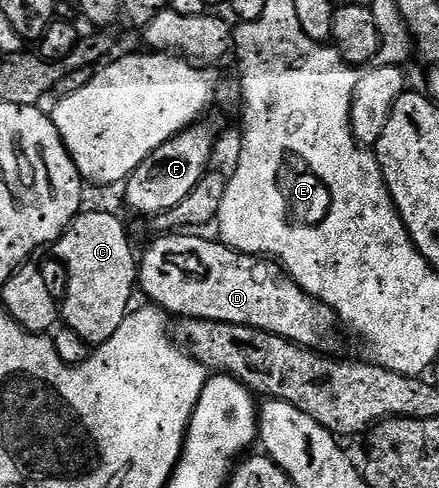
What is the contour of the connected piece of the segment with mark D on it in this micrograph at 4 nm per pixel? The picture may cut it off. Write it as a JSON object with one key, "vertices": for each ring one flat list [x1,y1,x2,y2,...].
{"vertices":[[191,235,156,236,156,241,141,253,137,265,137,285,150,304,158,305,169,315,176,313,179,319,248,325,304,345,307,349,326,350,326,345,335,337,335,312,325,302,310,297,278,261,254,253,238,253,219,239,206,241,203,237,187,236]]}

